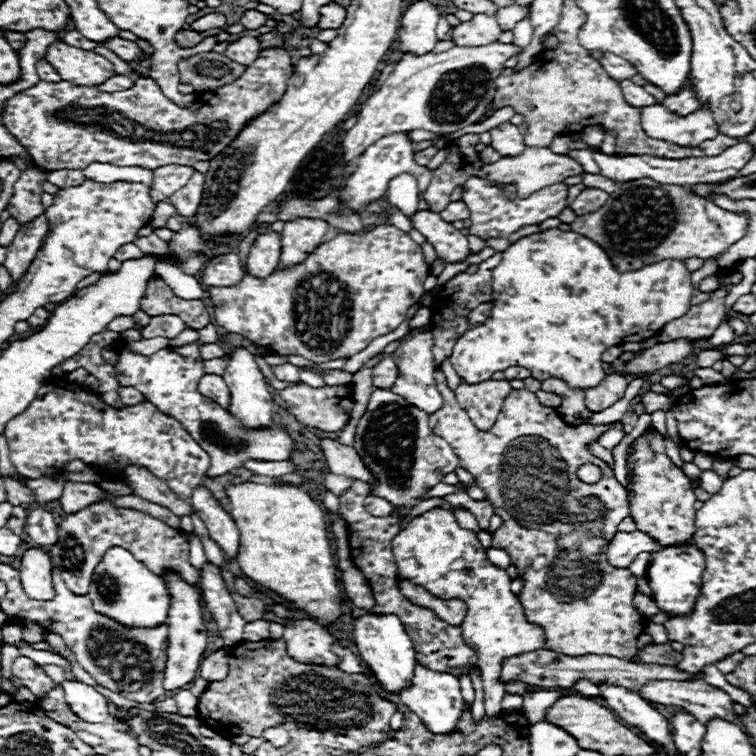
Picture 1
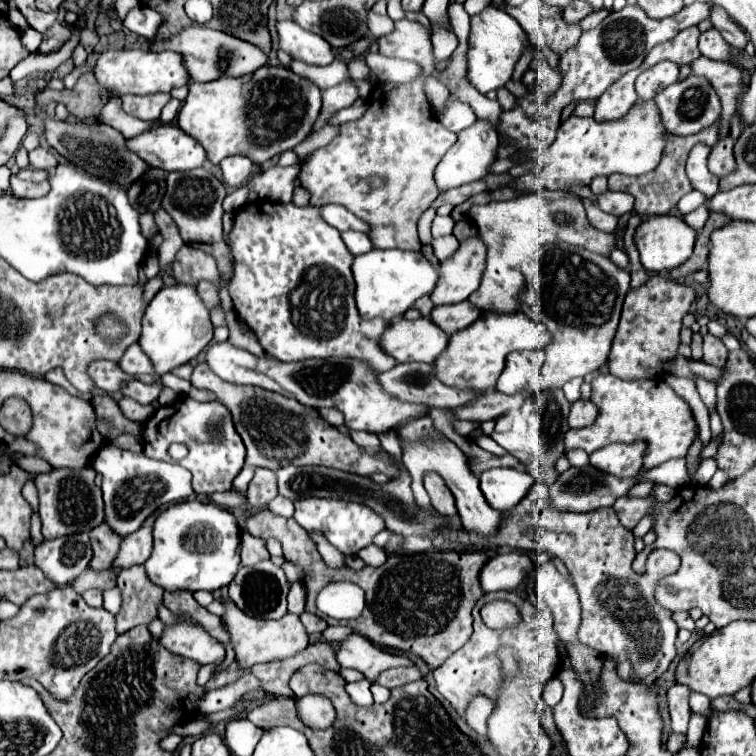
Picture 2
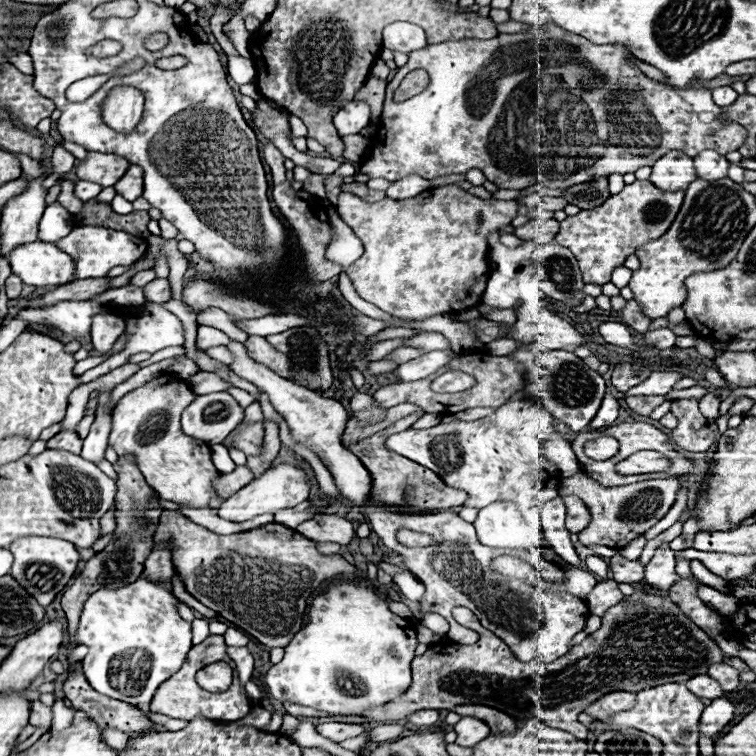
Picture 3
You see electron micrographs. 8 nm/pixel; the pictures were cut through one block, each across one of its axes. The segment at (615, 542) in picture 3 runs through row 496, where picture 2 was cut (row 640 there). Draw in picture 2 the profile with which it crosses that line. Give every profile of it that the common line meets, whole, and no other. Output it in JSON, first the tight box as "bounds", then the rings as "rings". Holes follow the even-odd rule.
{"bounds":[444,480,680,684],"rings":[[[540,480],[534,482],[534,486],[528,490],[528,494],[516,504],[512,510],[504,512],[504,524],[500,526],[500,532],[496,532],[492,538],[478,536],[476,532],[468,532],[464,528],[448,528],[444,530],[452,542],[460,544],[474,544],[474,546],[508,546],[512,549],[543,551],[548,554],[556,554],[566,568],[570,570],[574,578],[574,586],[580,596],[582,604],[582,624],[578,630],[578,640],[590,648],[596,648],[602,652],[602,656],[612,656],[616,660],[616,674],[622,680],[632,680],[640,684],[652,684],[656,682],[670,666],[670,662],[676,658],[676,624],[672,620],[672,614],[664,608],[660,608],[654,600],[654,586],[662,576],[668,576],[678,570],[680,558],[670,550],[654,550],[647,560],[646,574],[638,576],[632,570],[632,560],[636,556],[634,550],[634,534],[624,528],[612,508],[604,508],[600,512],[590,514],[576,514],[576,512],[560,512],[550,504],[548,486]]]}

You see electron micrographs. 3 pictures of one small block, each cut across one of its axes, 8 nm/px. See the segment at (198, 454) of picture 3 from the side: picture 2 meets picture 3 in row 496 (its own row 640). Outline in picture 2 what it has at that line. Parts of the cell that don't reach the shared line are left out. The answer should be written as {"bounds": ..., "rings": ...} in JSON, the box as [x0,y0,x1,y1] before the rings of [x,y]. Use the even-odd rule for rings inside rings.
{"bounds":[160,616,226,664],"rings":[[[178,616],[178,620],[182,624],[164,630],[164,636],[160,638],[164,648],[184,658],[192,658],[198,664],[214,664],[224,660],[226,650],[220,640],[212,638],[204,628],[192,626],[192,618],[188,616]]]}

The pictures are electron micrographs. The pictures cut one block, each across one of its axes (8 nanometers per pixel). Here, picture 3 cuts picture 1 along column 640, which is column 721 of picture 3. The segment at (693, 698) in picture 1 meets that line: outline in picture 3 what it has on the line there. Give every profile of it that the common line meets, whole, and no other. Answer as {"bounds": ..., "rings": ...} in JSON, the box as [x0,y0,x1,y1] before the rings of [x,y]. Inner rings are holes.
{"bounds":[686,674,724,700],"rings":[[[700,674],[700,676],[694,676],[686,682],[688,690],[700,698],[710,698],[710,700],[716,700],[720,696],[724,696],[724,690],[720,688],[720,684],[710,678],[708,674]]]}

